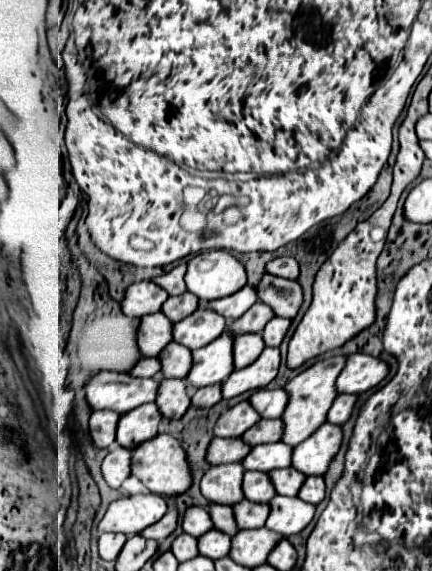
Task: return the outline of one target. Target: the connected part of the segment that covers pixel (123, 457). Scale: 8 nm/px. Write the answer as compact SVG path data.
M112 444L110 452L102 462L102 474L110 488L120 488L120 484L130 476L130 464L132 450L124 450L118 444Z

